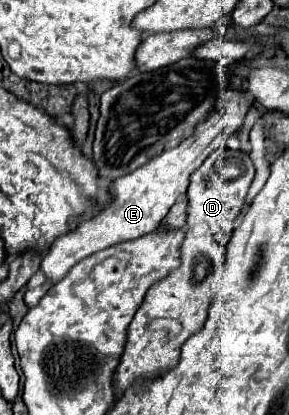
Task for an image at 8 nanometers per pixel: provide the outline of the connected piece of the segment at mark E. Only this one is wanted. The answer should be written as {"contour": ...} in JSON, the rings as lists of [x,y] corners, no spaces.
{"contour":[[[233,88],[223,90],[211,114],[203,122],[199,122],[193,134],[181,140],[177,148],[165,150],[163,154],[151,158],[145,166],[139,166],[137,170],[113,180],[111,184],[113,202],[105,210],[101,210],[95,218],[83,222],[75,232],[57,238],[57,242],[53,242],[53,246],[43,256],[41,270],[47,274],[47,280],[59,282],[83,258],[103,248],[109,248],[113,244],[135,240],[139,236],[153,232],[161,224],[161,220],[167,216],[175,200],[187,192],[189,176],[203,164],[203,160],[213,150],[221,148],[227,142],[227,138],[241,128],[251,104],[253,100],[247,94],[247,90],[233,90]]]}

